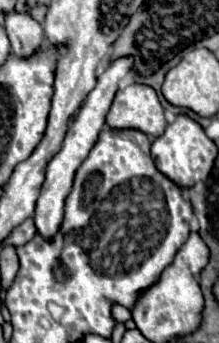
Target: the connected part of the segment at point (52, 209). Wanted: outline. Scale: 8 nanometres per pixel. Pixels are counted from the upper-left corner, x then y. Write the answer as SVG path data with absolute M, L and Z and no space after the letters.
M124 55L124 57L118 57L118 59L112 59L108 69L102 71L102 75L98 77L98 83L96 87L88 93L88 97L84 99L78 115L74 117L72 125L68 127L68 133L66 133L66 139L62 143L62 149L52 157L52 161L48 163L46 167L46 179L42 183L42 191L40 191L40 197L36 201L36 211L32 215L34 219L34 225L36 225L36 231L46 239L46 241L52 241L54 235L58 233L60 225L62 225L62 217L64 217L64 199L68 197L70 189L72 189L72 181L74 181L74 169L78 169L78 165L86 159L86 153L90 153L90 149L94 147L94 141L98 139L98 133L102 131L104 127L104 121L106 121L106 113L114 101L114 93L118 91L118 81L127 76L130 79L128 83L133 83L132 65L134 65L134 59L132 55Z

